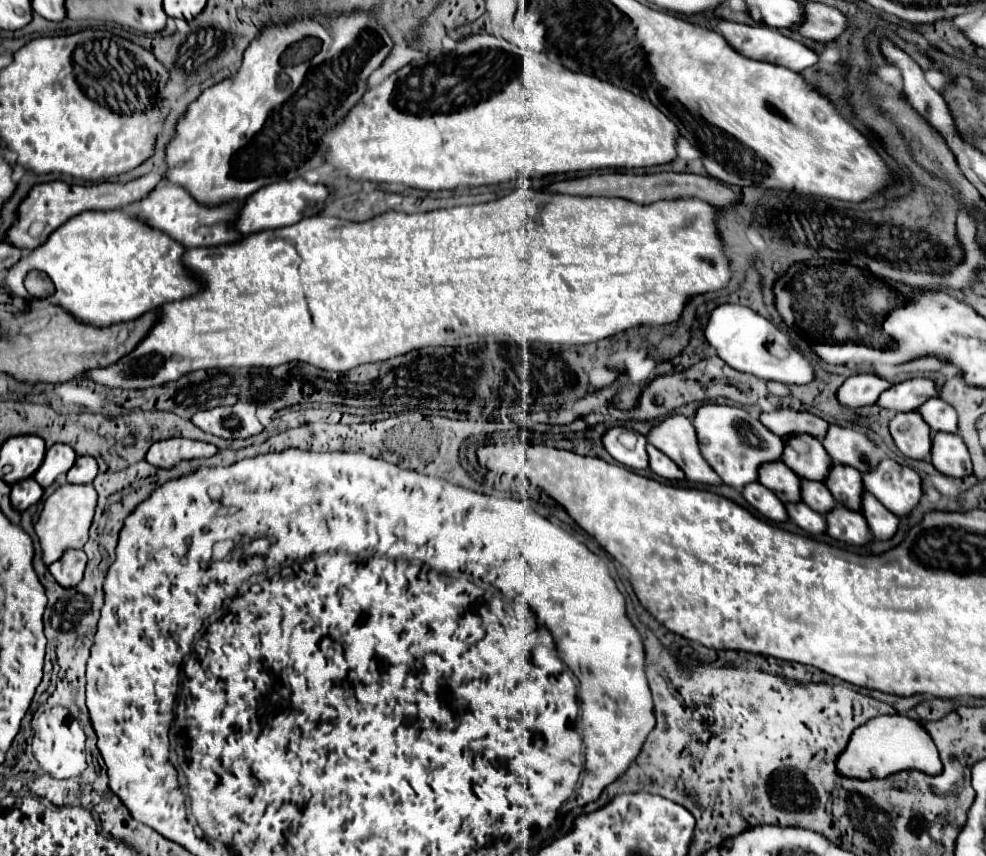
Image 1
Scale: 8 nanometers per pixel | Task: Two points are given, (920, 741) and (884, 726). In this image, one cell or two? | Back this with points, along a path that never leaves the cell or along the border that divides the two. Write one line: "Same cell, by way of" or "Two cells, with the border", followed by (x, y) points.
Same cell, by way of (902, 737)

